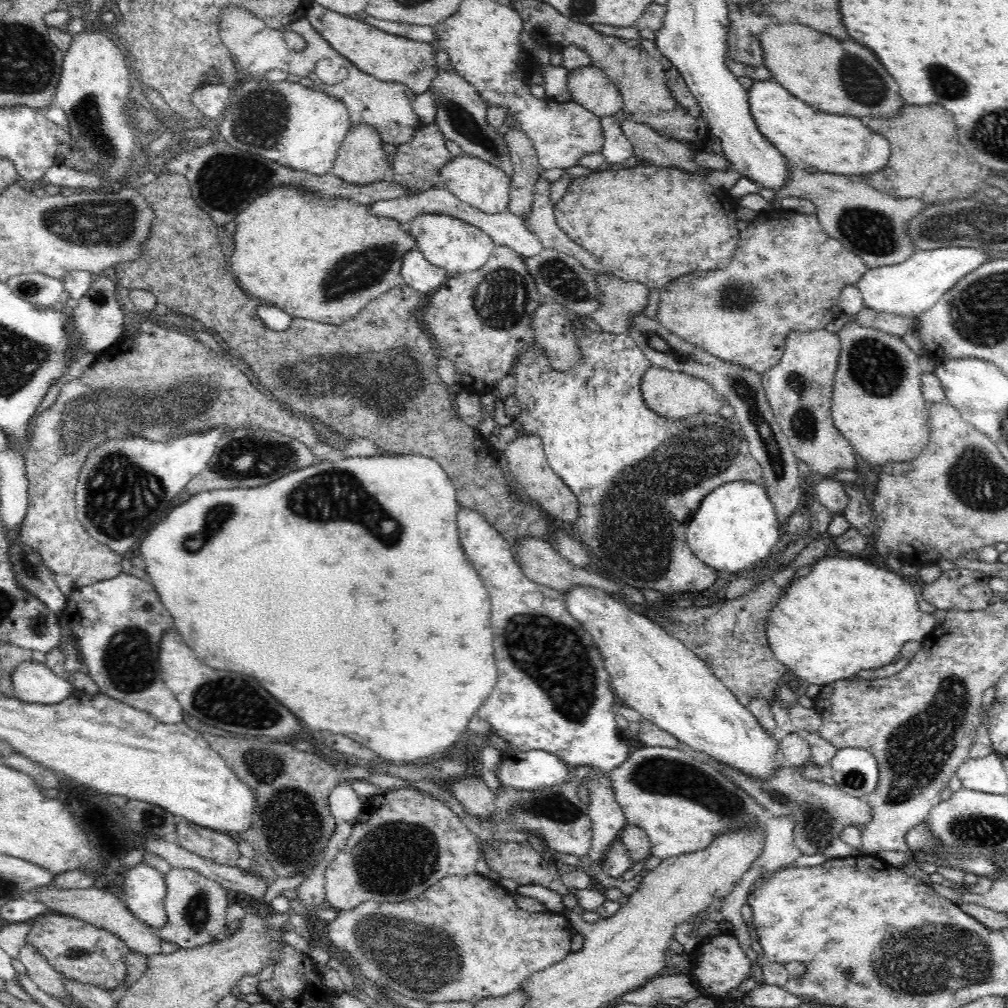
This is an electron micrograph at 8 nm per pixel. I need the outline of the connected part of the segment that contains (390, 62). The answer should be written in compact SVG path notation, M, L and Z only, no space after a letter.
M318 3L311 4L305 19L310 21L334 50L347 58L358 70L374 78L405 84L410 90L420 94L429 90L431 80L437 75L437 51L429 43L391 35L362 22L360 17L338 14Z

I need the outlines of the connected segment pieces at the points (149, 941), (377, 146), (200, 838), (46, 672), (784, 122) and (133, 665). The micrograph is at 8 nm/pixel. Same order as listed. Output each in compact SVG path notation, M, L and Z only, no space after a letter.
M51 885L38 886L38 888L32 890L28 897L45 904L49 912L70 915L112 932L112 935L118 936L130 948L131 952L138 952L147 957L162 953L161 945L163 941L158 936L156 929L134 916L125 902L120 901L118 897L102 888L101 885L81 889L56 888Z
M370 125L350 128L342 141L331 173L348 184L372 184L382 180L387 161L383 140Z
M178 818L178 845L218 865L236 867L240 853L236 838Z
M22 662L11 675L9 694L30 704L58 704L72 694L72 684L44 663Z
M773 79L753 80L747 96L749 96L752 117L760 132L787 158L791 166L799 164L814 166L818 171L835 175L850 175L862 179L864 176L870 177L872 173L878 172L888 164L891 154L888 139L881 134L872 134L861 119L817 111Z
M121 571L118 576L110 577L108 580L75 587L67 596L67 600L68 604L58 614L58 618L68 622L74 645L81 656L79 661L83 661L88 666L88 677L100 686L99 692L147 712L164 724L182 722L182 716L184 716L182 705L165 685L159 661L160 638L164 636L166 630L174 628L174 619L166 610L164 603L160 602L156 587L138 576Z

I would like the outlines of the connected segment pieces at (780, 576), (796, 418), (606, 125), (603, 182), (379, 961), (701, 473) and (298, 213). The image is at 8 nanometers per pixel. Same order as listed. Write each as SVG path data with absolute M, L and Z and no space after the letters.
M831 536L812 540L795 556L795 559L784 569L772 577L754 586L747 596L723 604L697 606L691 605L680 608L676 605L666 604L660 612L652 616L666 632L682 641L686 647L695 652L710 670L724 683L740 701L747 707L752 698L766 698L768 702L775 703L776 688L782 674L786 674L786 665L774 658L774 651L768 644L766 636L766 620L768 612L779 604L786 588L794 582L794 574L802 566L814 566L820 558L829 555L833 548Z
M826 328L816 330L813 332L792 332L786 340L785 352L782 356L782 359L779 361L779 364L772 368L768 368L768 370L766 370L766 372L764 372L764 374L761 375L765 395L767 396L769 405L772 407L774 416L776 417L776 420L780 423L782 432L787 436L790 446L793 448L797 459L806 463L806 465L810 467L813 480L833 478L832 476L834 470L842 470L844 468L847 468L848 470L853 469L853 471L855 471L858 465L858 456L856 455L856 453L854 453L854 449L851 447L850 442L848 442L846 438L844 438L844 435L835 427L831 415L831 401L833 398L834 374L836 374L836 368L838 368L840 356L841 341L839 340L839 336L837 334L833 334L832 332L828 332Z
M616 115L604 116L600 119L605 136L601 153L609 165L626 162L628 158L634 156L632 143L621 127L622 118L621 115Z
M642 163L634 167L620 170L606 169L591 173L588 176L576 177L571 180L569 189L564 196L553 204L553 211L558 226L574 241L576 244L585 248L591 255L596 257L600 264L606 267L607 272L626 281L638 281L645 284L649 289L662 289L678 276L684 276L694 270L718 270L730 264L734 251L738 248L739 232L736 227L738 216L736 216L738 204L736 199L728 194L727 190L721 187L712 186L703 175L698 173L688 173L677 169L676 167L661 167L651 163Z
M475 873L444 878L442 881L434 884L434 886L430 886L420 896L412 898L412 900L382 903L368 900L362 902L356 908L338 910L336 918L326 924L325 932L328 935L328 941L338 948L340 956L345 957L349 961L361 979L369 979L373 983L378 982L378 984L382 984L390 991L394 990L394 992L400 992L400 994L408 996L408 998L424 1000L424 1002L465 1000L476 1003L484 998L498 998L499 996L506 996L506 994L517 991L526 980L530 979L530 976L534 975L534 972L540 972L544 968L561 963L571 953L571 940L575 931L572 923L565 917L563 912L548 911L540 914L539 912L522 910L514 901L514 897L499 882Z
M573 326L574 335L578 340L578 347L581 349L583 358L580 365L560 372L550 367L546 353L540 347L532 346L527 349L517 362L514 364L512 374L516 377L517 386L514 396L520 403L520 416L516 418L519 433L538 435L543 442L545 454L550 464L550 468L563 480L563 483L577 496L578 518L575 520L580 540L583 546L590 550L590 554L594 554L598 558L598 562L602 562L606 566L606 570L610 570L616 578L620 578L626 584L632 584L636 588L650 588L650 590L658 590L662 595L673 594L673 592L700 592L706 590L714 584L717 579L717 571L706 566L697 556L694 556L692 549L686 542L689 520L692 519L700 503L709 492L716 490L719 486L728 482L738 482L738 480L746 482L762 481L763 470L760 463L752 457L749 444L740 428L736 418L724 418L719 413L702 414L686 416L680 420L665 419L663 416L656 414L647 407L642 395L642 377L644 373L652 366L650 361L646 359L644 353L638 344L627 334L611 334L602 332L596 334L588 328L578 330Z
M278 186L268 190L266 194L258 196L252 204L248 204L238 216L234 218L236 222L236 231L234 234L235 249L233 255L228 261L228 266L234 273L236 281L239 286L248 294L258 298L262 302L276 305L278 308L284 310L292 319L307 319L315 320L322 324L345 324L348 320L353 320L354 317L367 304L388 292L391 288L398 286L403 282L401 275L401 264L404 255L414 248L417 244L412 234L404 233L400 229L400 222L393 218L386 218L385 216L374 216L369 213L369 208L366 204L360 204L347 198L334 198L334 200L323 200L317 194L311 192L303 192L297 186Z

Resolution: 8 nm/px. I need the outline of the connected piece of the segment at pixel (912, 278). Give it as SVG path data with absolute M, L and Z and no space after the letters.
M942 247L934 250L917 250L900 264L869 268L857 287L864 306L874 312L891 312L916 320L922 312L934 306L963 276L989 261L989 253L975 248Z

